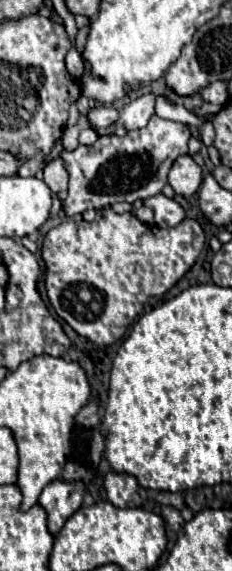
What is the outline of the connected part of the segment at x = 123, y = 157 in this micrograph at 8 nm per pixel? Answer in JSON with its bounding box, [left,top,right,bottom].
[61,115,191,217]

